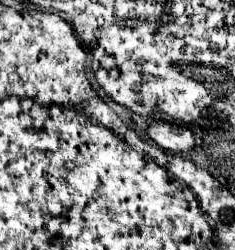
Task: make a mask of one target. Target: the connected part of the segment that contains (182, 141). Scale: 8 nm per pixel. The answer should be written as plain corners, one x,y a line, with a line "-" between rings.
154,120
148,128
146,128
150,140
154,144
158,144
162,150
170,150
170,152
188,152
194,148
194,136
188,128
178,126
178,124
170,124
170,122
162,122
162,120

